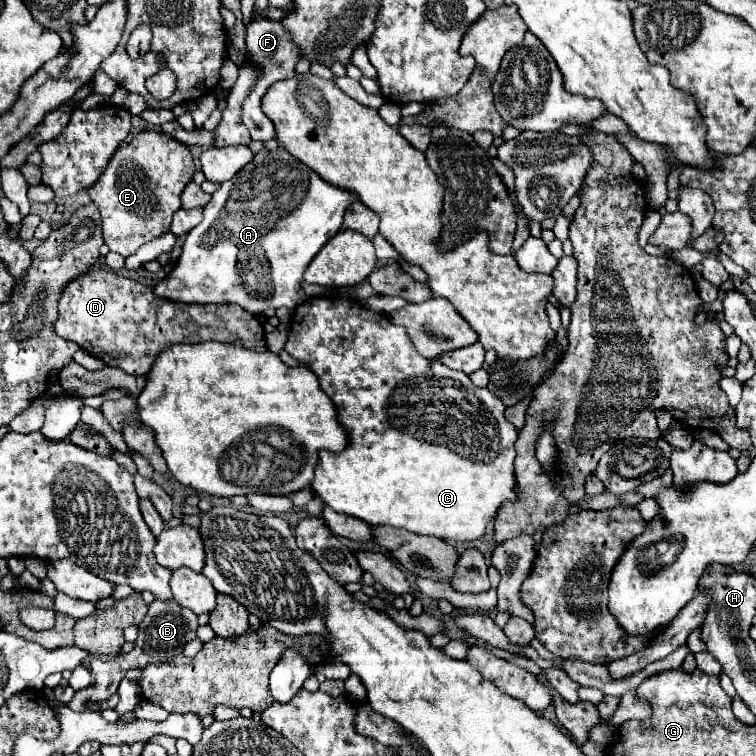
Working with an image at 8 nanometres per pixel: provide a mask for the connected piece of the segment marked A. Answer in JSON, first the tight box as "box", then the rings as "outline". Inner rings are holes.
{"box":[155,150,357,314],"outline":[[[261,150],[229,182],[211,196],[205,216],[183,244],[181,258],[173,272],[155,288],[155,294],[187,304],[239,304],[251,314],[263,314],[273,308],[297,308],[307,300],[301,280],[313,256],[339,232],[343,214],[357,196],[349,190],[325,182],[317,172],[293,158],[287,150]]]}

